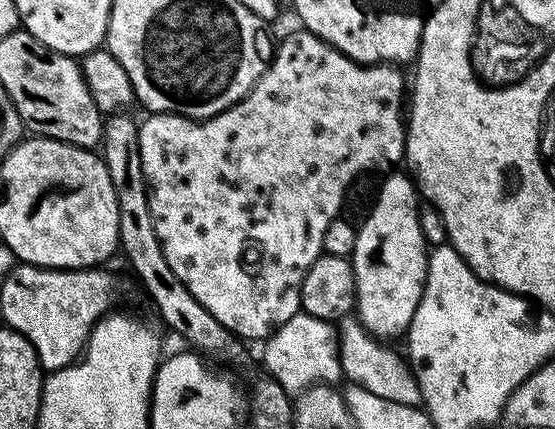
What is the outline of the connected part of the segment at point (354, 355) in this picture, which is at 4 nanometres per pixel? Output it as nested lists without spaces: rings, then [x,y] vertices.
[[[356,315],[343,316],[337,324],[339,354],[342,377],[347,382],[363,386],[372,394],[397,402],[418,407],[423,401],[419,383],[411,371],[410,363],[400,354],[389,349],[360,323]]]

